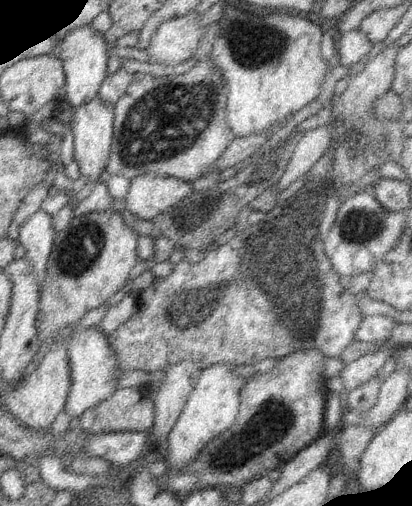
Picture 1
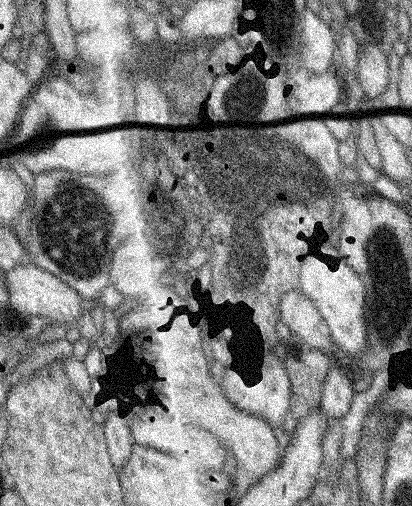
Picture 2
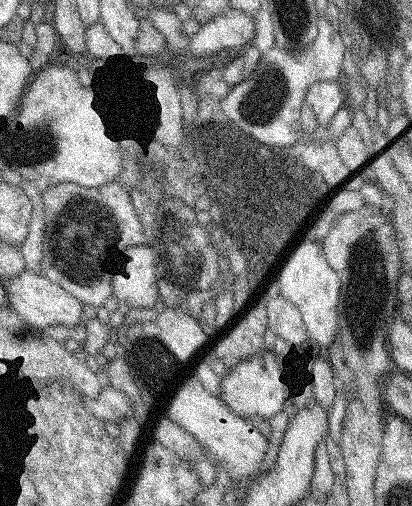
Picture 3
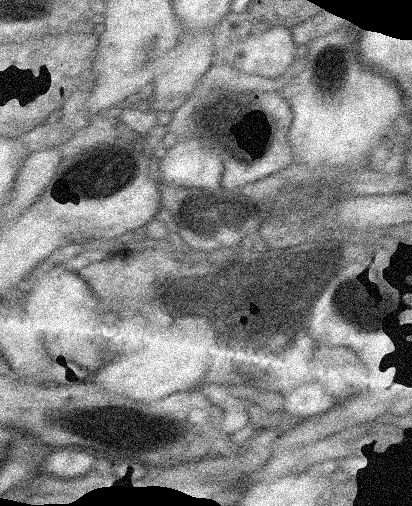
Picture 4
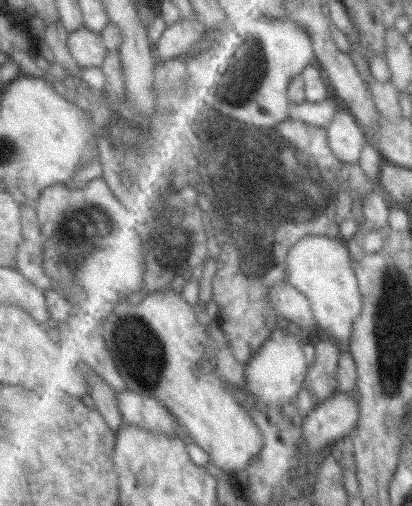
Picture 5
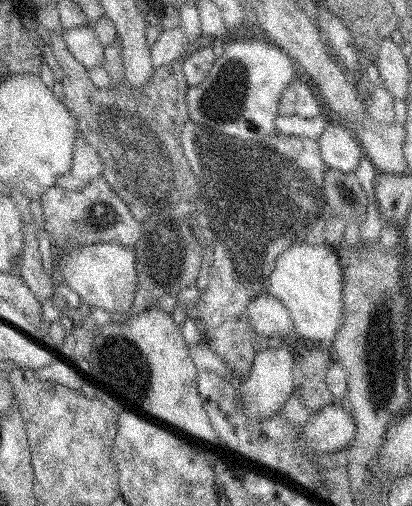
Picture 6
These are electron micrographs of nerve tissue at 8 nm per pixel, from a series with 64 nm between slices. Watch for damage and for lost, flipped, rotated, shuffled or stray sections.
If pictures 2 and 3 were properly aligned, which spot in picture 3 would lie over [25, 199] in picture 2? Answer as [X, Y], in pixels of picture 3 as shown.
[31, 212]

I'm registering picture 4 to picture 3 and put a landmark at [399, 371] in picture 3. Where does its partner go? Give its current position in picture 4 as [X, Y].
[51, 453]

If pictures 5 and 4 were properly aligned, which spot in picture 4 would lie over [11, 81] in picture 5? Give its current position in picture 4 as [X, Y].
[398, 82]

